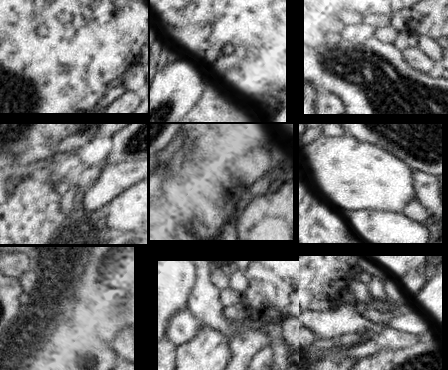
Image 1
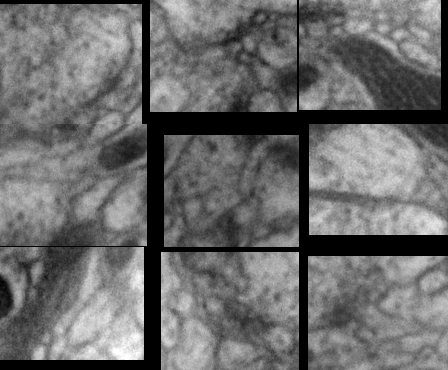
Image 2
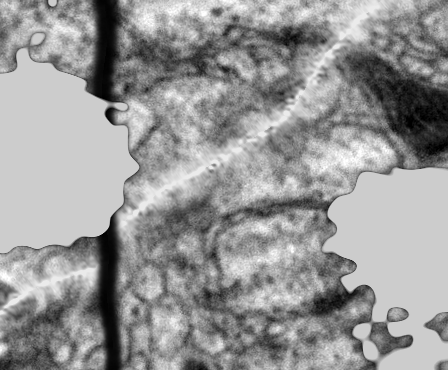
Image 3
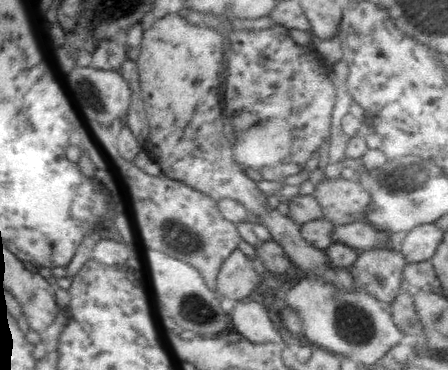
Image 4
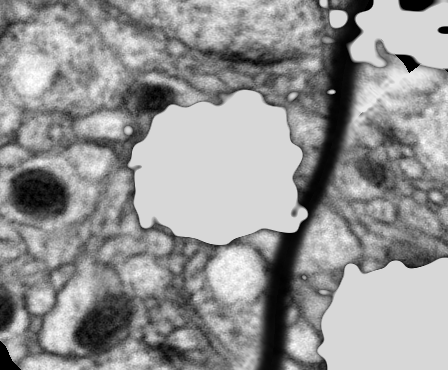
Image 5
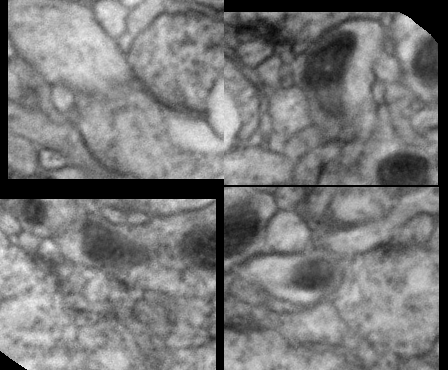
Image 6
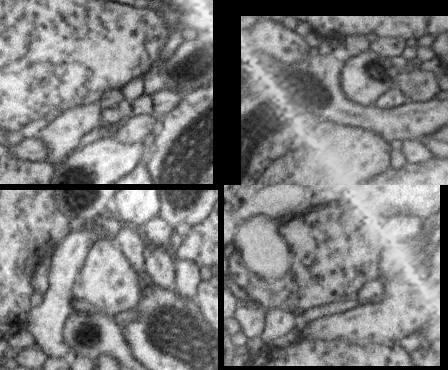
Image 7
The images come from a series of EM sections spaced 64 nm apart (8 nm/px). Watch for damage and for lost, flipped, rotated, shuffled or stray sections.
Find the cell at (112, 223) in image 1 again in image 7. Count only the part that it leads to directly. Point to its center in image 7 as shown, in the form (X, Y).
(137, 202)

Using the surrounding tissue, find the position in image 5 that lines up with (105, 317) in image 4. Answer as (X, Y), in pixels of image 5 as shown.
(265, 6)

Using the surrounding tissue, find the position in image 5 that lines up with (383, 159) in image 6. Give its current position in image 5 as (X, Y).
(59, 215)

